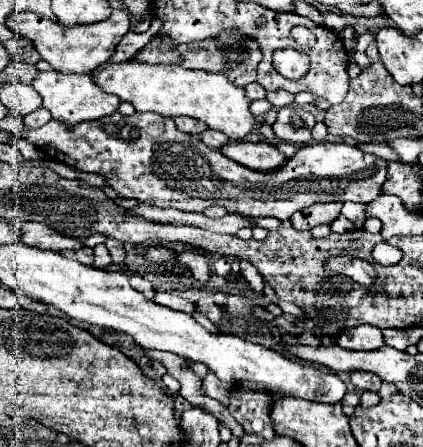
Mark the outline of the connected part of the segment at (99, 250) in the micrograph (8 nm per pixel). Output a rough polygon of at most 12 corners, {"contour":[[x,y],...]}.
{"contour":[[99,244],[93,252],[91,266],[101,270],[111,266],[111,256],[105,244]]}

